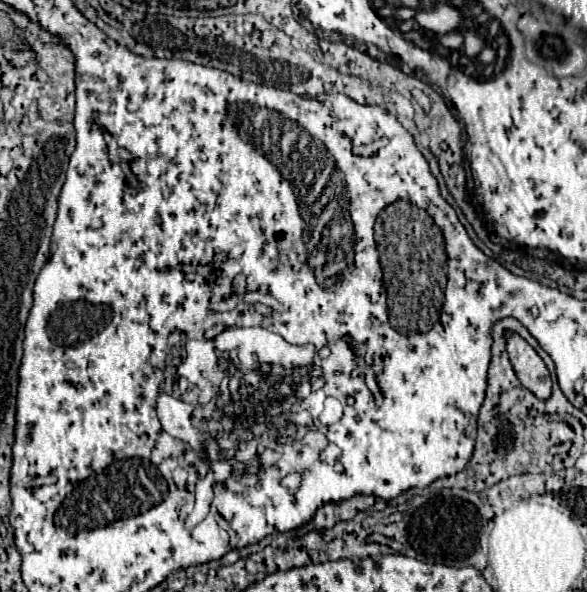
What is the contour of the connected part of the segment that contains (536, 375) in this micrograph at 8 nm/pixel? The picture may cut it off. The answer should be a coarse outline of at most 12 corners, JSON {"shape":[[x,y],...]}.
{"shape":[[506,334],[522,386],[548,400],[552,378],[544,360],[518,334]]}

